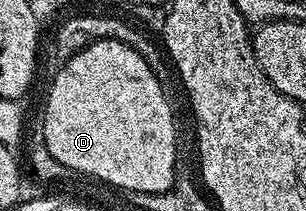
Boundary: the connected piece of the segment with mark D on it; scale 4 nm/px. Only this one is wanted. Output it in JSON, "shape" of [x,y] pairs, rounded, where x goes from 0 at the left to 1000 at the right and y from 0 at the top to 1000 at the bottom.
{"shape":[[[330,190],[304,194],[261,251],[203,289],[190,313],[196,318],[193,346],[170,370],[167,403],[154,417],[154,498],[141,512],[141,588],[134,588],[134,621],[147,635],[147,692],[160,711],[160,730],[173,730],[173,749],[186,749],[186,768],[199,768],[235,820],[258,815],[258,825],[284,834],[297,806],[307,806],[310,834],[350,834],[369,858],[376,900],[552,905],[578,839],[578,810],[572,810],[572,531],[559,517],[556,483],[546,479],[552,436],[533,422],[526,393],[503,365],[500,332],[480,308],[474,275],[422,213],[399,209],[395,194]]]}

